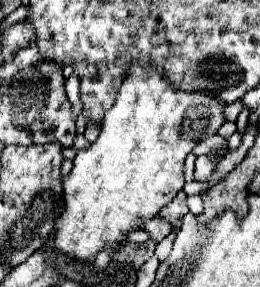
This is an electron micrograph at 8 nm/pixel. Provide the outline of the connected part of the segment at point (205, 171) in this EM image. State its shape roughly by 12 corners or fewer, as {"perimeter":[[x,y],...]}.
{"perimeter":[[228,148],[198,156],[194,180],[206,182]]}

